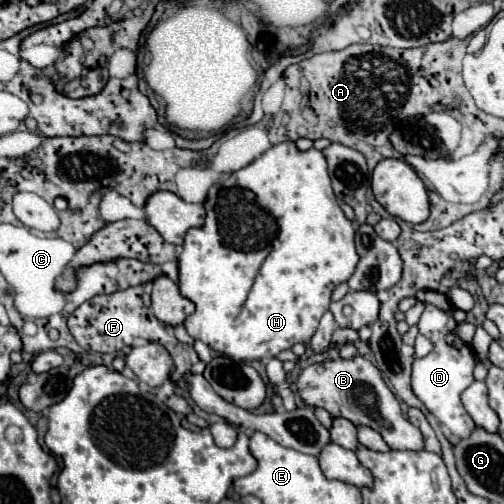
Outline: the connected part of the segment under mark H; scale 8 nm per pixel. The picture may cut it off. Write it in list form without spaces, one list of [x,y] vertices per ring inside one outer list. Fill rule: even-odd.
[[[293,141],[273,145],[253,163],[225,175],[209,189],[209,195],[205,199],[205,223],[201,227],[189,229],[186,233],[183,250],[178,257],[178,286],[181,295],[195,303],[195,311],[183,323],[187,333],[193,339],[201,339],[211,349],[225,353],[235,361],[269,359],[285,349],[291,349],[295,343],[307,345],[315,335],[321,315],[329,309],[331,293],[339,283],[347,281],[357,267],[359,255],[355,251],[353,237],[355,227],[343,215],[341,207],[335,201],[325,155],[315,147],[301,151]],[[245,207],[249,207],[249,211],[261,211],[261,215],[269,215],[269,219],[277,223],[273,251],[271,245],[257,247],[257,243],[233,249],[224,245],[219,231],[229,231],[233,235],[237,219],[229,219],[229,215],[245,215]]]

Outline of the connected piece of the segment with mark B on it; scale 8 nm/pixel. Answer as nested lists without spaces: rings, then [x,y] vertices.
[[[365,357],[331,359],[305,367],[297,379],[297,389],[303,401],[311,407],[323,407],[335,417],[345,417],[355,425],[369,425],[379,431],[391,449],[423,449],[423,437],[409,419],[403,417],[401,405],[393,391],[385,385],[379,369]]]

